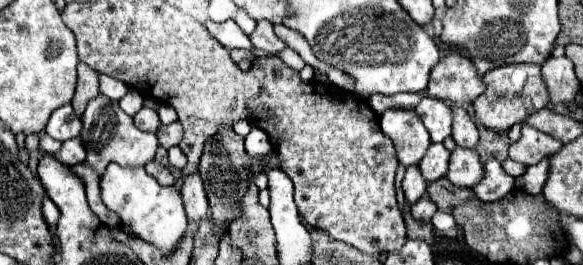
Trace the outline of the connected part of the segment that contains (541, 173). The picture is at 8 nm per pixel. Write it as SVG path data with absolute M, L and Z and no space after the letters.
M543 158L539 164L529 166L525 170L525 174L515 180L515 186L531 196L537 196L537 194L541 194L545 182L547 182L547 174L549 174L549 158Z

